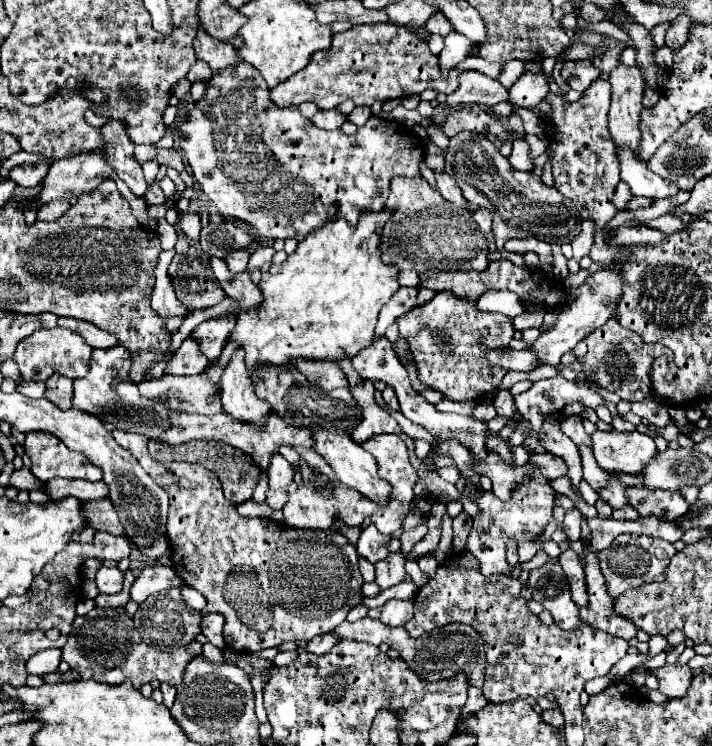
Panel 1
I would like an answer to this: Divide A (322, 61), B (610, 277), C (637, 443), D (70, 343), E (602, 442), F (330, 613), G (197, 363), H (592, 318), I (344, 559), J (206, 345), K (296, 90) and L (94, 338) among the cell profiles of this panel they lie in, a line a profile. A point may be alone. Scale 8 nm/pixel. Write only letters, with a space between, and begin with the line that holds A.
A K
B H
C E
D
F I
G
J
L

